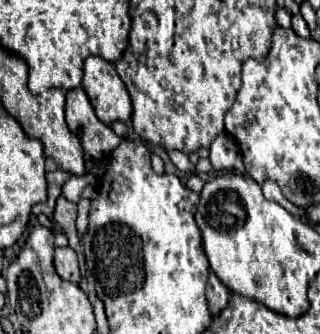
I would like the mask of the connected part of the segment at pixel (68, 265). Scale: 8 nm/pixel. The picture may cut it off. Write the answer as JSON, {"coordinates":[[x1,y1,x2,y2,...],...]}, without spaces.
{"coordinates":[[57,247,55,249,55,259,53,259,55,271,61,279,71,281,71,283,79,283,81,273,79,273,79,265,77,265,77,257,75,251,71,247]]}

